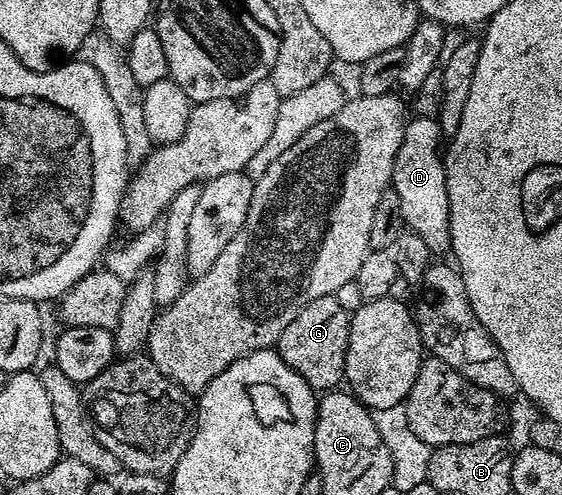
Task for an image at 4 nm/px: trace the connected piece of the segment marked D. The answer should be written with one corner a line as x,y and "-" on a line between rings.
415,115
407,119
402,145
394,163
392,191
400,198
406,228
413,230
427,243
431,253
438,254
451,247
450,199
446,185
444,133
433,116

